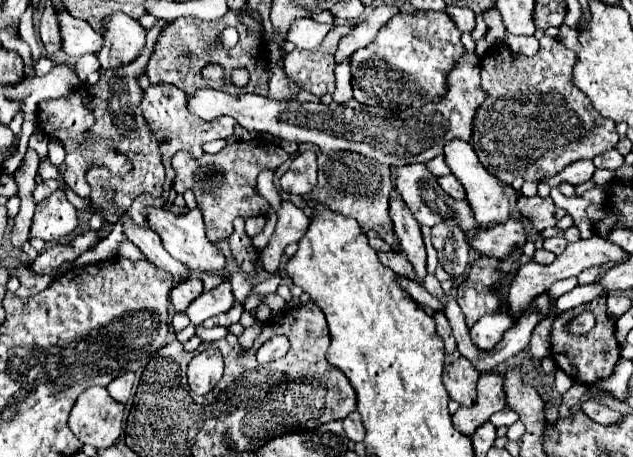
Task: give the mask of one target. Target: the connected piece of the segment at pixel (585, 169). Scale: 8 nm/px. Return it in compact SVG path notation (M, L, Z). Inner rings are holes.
M577 160L577 162L569 164L561 174L544 178L542 182L547 183L551 188L558 186L561 180L567 180L567 182L571 182L573 186L577 186L577 184L587 182L587 180L593 176L593 172L595 172L595 166L593 166L591 160Z

